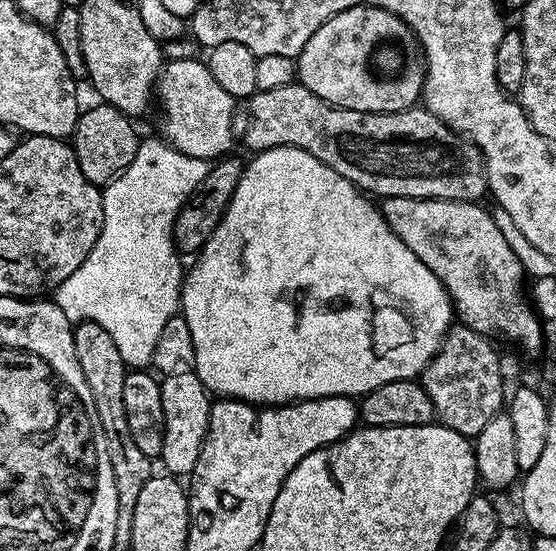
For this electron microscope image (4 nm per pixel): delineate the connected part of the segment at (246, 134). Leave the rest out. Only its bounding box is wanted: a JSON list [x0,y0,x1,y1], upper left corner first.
[241,83,488,202]

